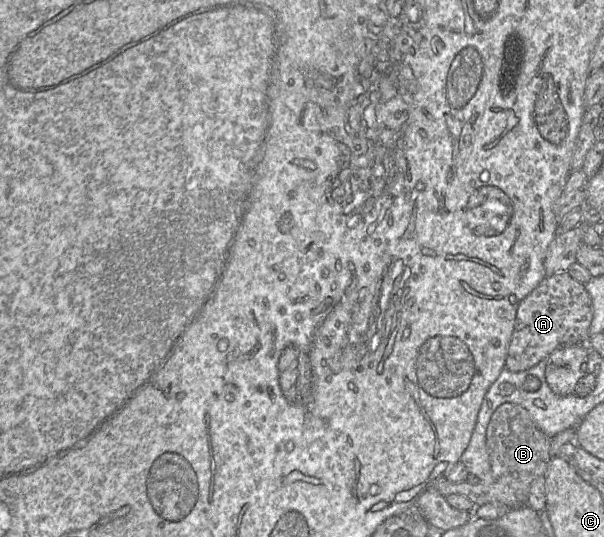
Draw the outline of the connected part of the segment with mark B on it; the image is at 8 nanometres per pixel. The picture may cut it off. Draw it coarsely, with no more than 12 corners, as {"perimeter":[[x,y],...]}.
{"perimeter":[[503,403],[486,430],[491,464],[473,485],[441,479],[445,498],[476,507],[527,504],[545,476],[551,439],[516,403]]}

